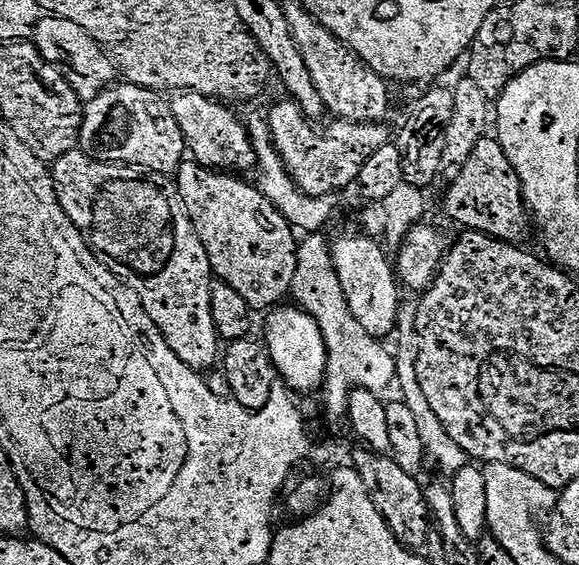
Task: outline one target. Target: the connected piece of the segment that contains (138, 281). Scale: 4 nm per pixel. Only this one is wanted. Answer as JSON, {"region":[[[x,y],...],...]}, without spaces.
{"region":[[[171,257],[169,267],[181,269],[163,269],[163,267],[129,267],[120,281],[143,302],[143,311],[151,318],[153,325],[177,353],[177,357],[194,371],[207,373],[211,366],[216,366],[221,355],[221,336],[215,329],[215,319],[211,316],[211,297],[213,294],[213,272],[209,257]]]}

